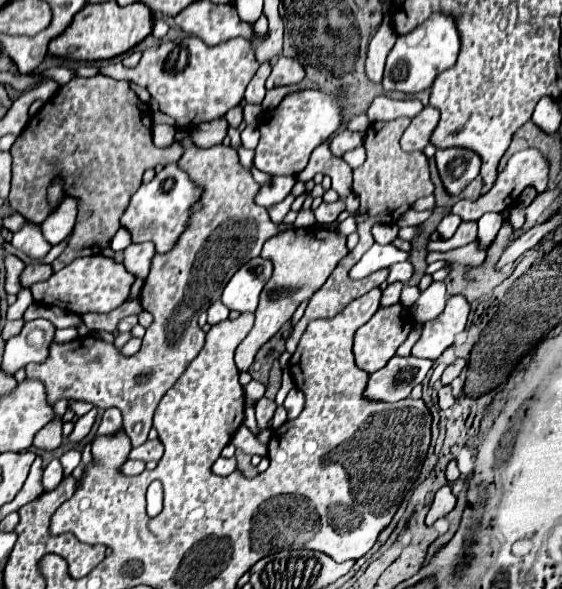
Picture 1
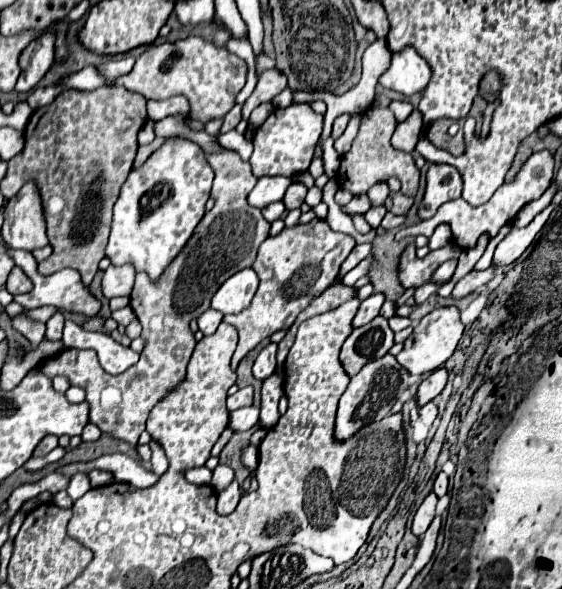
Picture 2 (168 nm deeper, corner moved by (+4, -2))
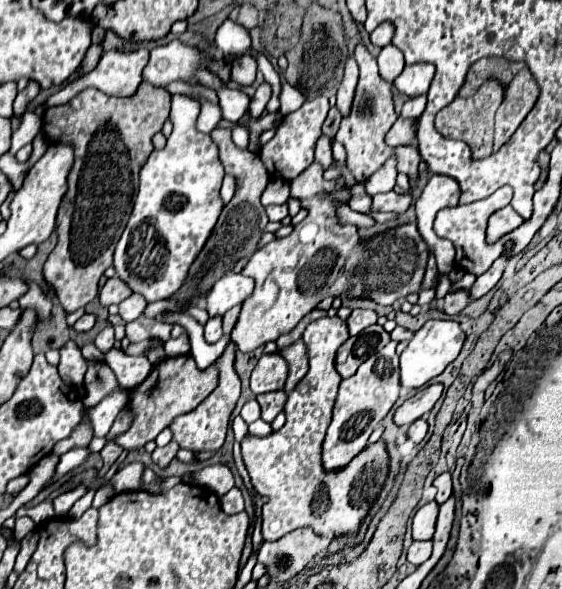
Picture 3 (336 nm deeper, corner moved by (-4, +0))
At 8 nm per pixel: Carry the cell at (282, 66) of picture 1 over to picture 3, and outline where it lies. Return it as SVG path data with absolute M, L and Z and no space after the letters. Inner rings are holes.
M266 82L256 88L256 94L250 98L250 104L248 104L248 112L250 112L252 118L260 118L262 116L264 108L266 108L266 104L270 100L270 94L272 94L272 90L270 90L270 86Z

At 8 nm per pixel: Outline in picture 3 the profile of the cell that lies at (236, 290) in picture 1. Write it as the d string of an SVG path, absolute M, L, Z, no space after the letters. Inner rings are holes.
M226 274L222 276L210 290L210 294L206 296L206 310L208 316L224 316L226 310L230 310L236 304L242 304L246 300L246 296L250 296L254 288L254 280L242 274Z

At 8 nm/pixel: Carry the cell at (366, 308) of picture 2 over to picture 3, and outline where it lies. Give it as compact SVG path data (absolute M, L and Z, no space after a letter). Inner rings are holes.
M352 310L352 314L346 318L350 336L354 336L354 334L362 332L364 328L376 324L376 320L378 320L378 316L376 316L376 312L372 312L372 310Z

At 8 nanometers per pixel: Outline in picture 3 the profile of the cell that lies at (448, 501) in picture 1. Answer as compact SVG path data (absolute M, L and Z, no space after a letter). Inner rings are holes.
M428 502L424 504L412 520L412 540L432 540L434 536L434 526L436 526L436 516L438 516L438 504Z

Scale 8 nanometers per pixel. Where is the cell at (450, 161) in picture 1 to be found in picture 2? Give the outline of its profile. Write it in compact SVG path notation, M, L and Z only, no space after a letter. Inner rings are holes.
M432 164L426 174L426 194L420 204L420 218L432 218L432 214L448 200L462 196L462 176L458 168L450 164Z

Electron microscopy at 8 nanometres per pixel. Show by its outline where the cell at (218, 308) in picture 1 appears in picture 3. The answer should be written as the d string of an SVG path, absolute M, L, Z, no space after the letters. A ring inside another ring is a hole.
M216 316L216 318L210 318L204 326L204 340L208 344L214 344L222 338L222 318Z

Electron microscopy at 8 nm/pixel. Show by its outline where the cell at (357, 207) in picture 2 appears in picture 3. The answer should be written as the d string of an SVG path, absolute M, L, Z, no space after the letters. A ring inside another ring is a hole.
M394 190L386 194L376 194L372 198L372 210L376 212L406 212L412 198L410 194L396 194Z

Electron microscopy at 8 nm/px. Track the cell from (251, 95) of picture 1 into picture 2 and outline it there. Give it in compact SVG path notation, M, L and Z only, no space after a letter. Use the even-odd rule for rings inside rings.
M260 52L260 54L256 56L256 76L260 76L264 70L272 69L275 66L275 59L268 58L266 52Z

